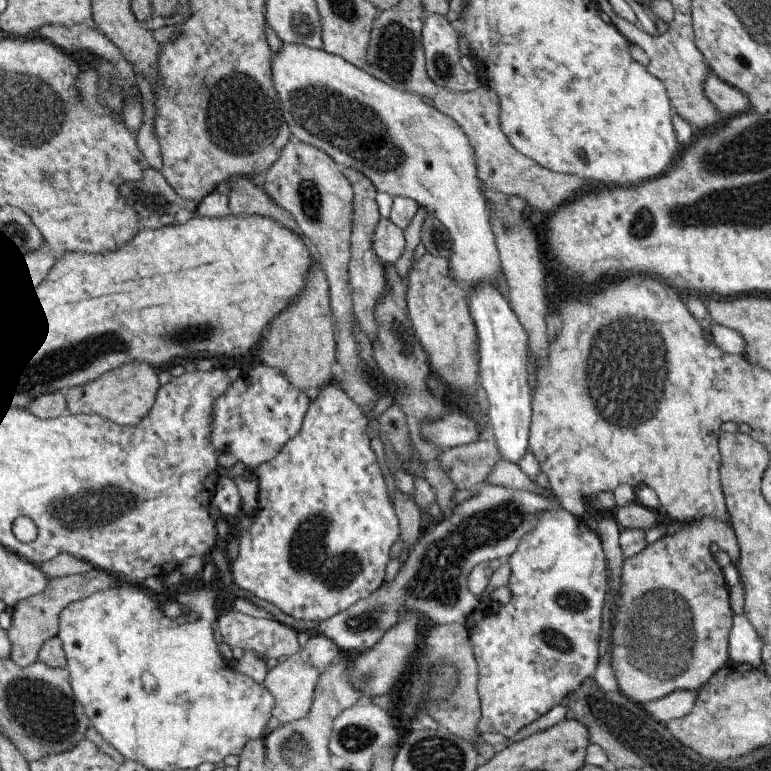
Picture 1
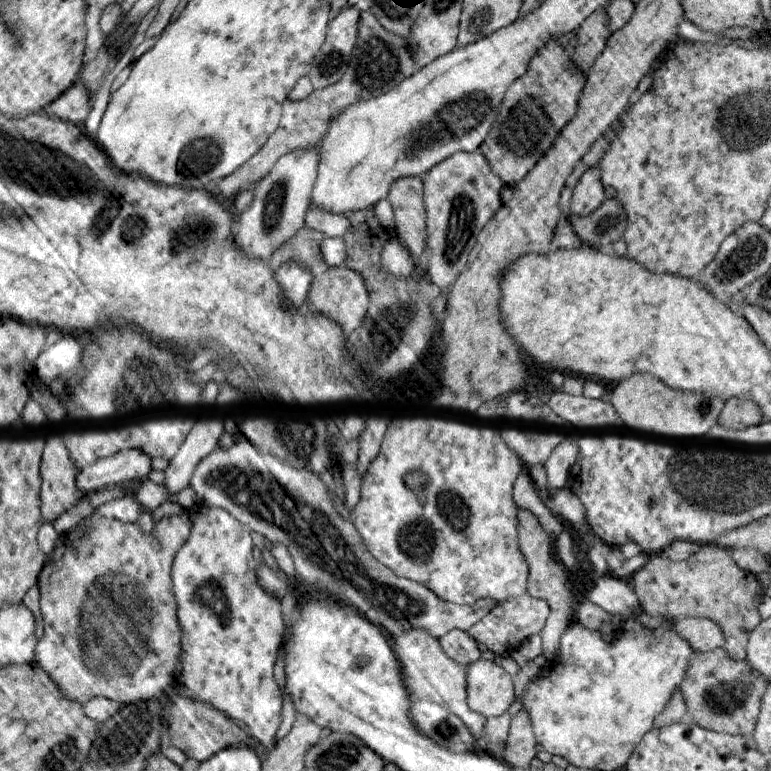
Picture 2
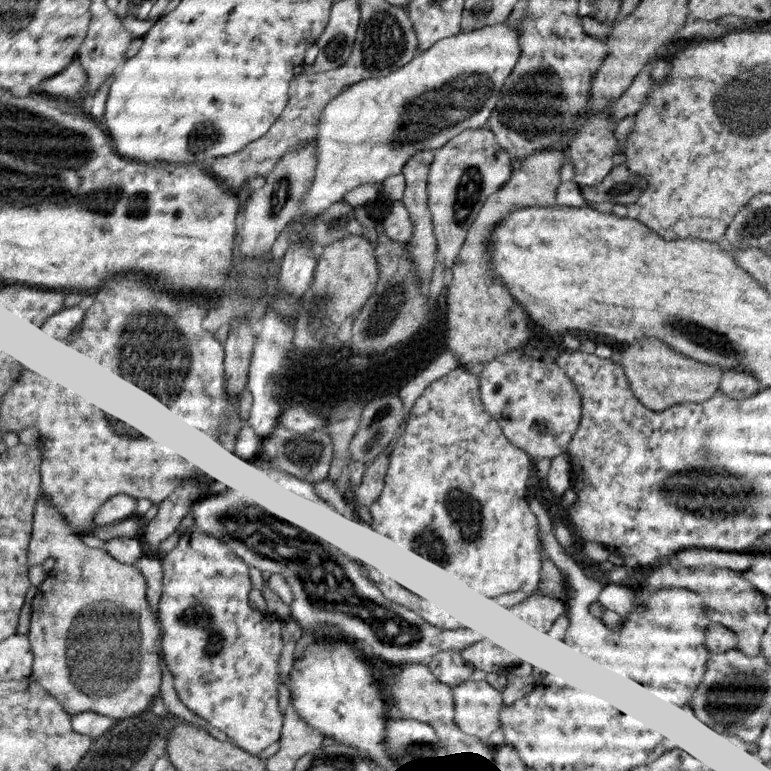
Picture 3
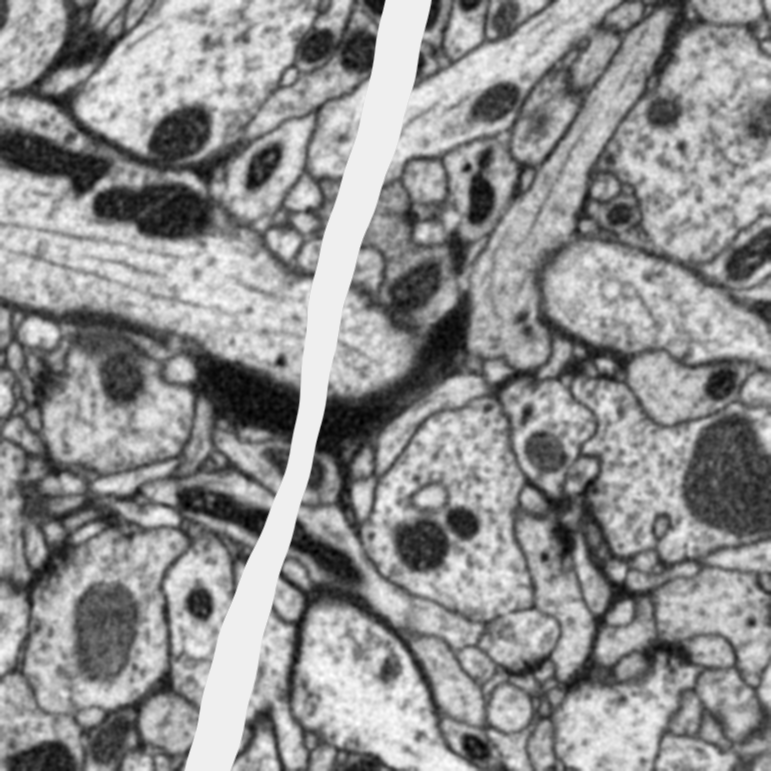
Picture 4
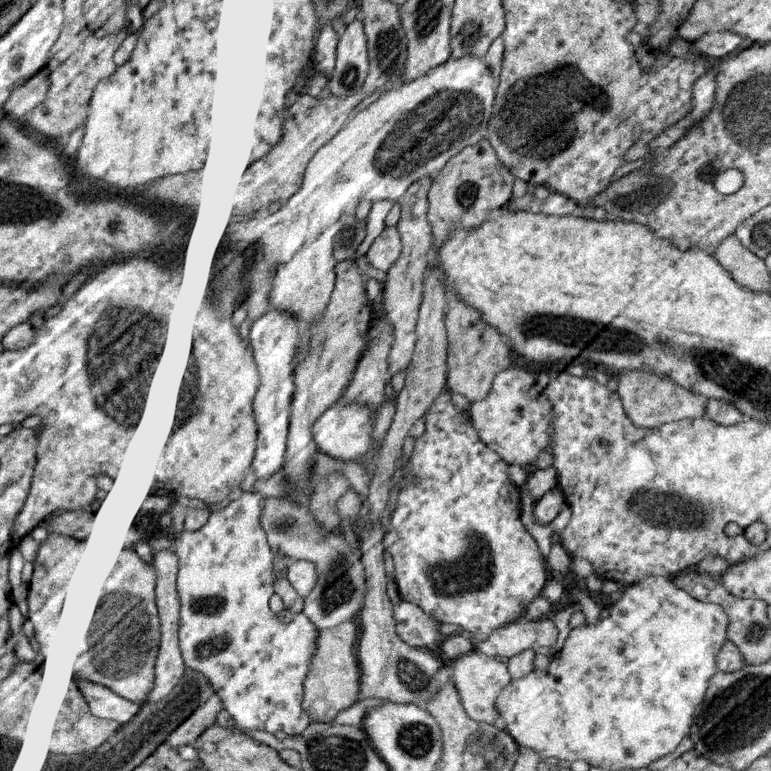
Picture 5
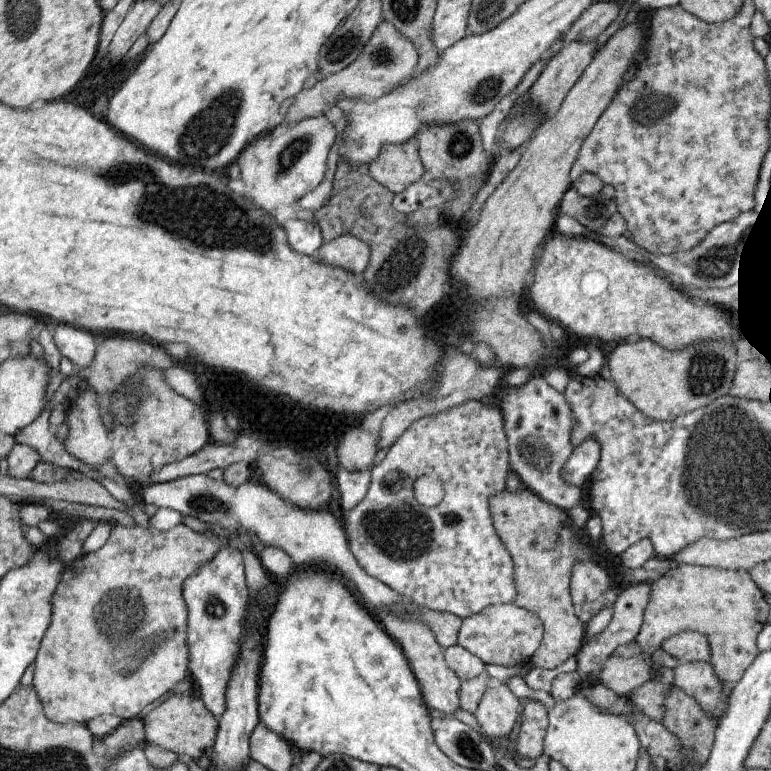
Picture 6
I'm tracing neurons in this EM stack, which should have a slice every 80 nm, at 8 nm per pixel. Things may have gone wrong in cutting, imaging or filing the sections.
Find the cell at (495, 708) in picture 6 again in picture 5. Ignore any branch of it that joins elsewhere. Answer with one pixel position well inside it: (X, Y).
(478, 679)

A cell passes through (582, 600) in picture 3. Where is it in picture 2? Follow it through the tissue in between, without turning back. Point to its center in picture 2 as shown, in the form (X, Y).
(593, 702)

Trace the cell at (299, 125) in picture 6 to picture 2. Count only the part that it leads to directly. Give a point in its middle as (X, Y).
(280, 202)

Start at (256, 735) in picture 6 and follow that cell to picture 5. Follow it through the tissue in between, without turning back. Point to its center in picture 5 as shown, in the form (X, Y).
(257, 661)

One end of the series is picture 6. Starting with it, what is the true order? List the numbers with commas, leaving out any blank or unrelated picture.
6, 4, 2, 3, 1, 5

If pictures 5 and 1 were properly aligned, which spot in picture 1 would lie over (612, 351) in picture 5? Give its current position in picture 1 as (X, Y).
(163, 350)

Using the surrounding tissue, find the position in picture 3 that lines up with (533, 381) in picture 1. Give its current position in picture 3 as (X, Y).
(245, 368)

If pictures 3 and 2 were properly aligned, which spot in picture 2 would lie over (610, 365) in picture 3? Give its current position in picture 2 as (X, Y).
(600, 406)

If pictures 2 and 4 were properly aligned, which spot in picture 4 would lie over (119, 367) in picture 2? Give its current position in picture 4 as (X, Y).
(93, 338)

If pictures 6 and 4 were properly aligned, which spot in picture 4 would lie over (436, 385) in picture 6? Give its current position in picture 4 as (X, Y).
(450, 389)

